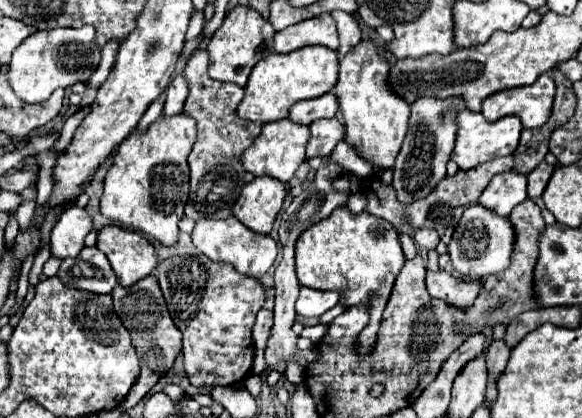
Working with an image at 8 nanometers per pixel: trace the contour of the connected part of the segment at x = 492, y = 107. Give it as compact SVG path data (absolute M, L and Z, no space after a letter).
M541 75L533 85L505 89L489 95L481 103L481 113L487 121L497 121L505 115L517 115L523 127L541 127L549 115L555 95L555 83L549 75Z

